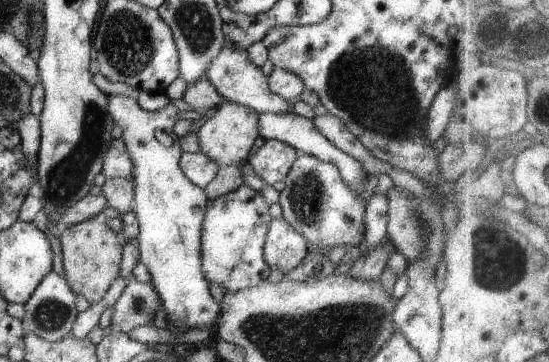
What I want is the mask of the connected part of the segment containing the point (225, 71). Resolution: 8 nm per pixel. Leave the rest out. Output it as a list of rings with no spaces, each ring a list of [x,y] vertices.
[[[224,42],[222,51],[218,57],[212,61],[212,67],[206,71],[207,79],[210,80],[216,91],[228,101],[236,101],[240,105],[250,107],[258,114],[260,113],[295,113],[294,105],[290,101],[285,101],[282,97],[275,95],[270,91],[267,76],[261,69],[251,64],[251,61],[244,49],[232,49],[232,45]]]

